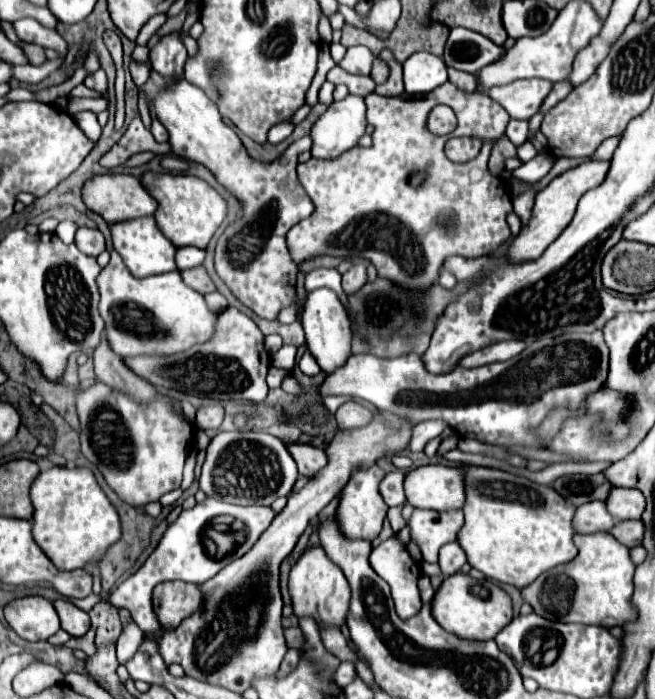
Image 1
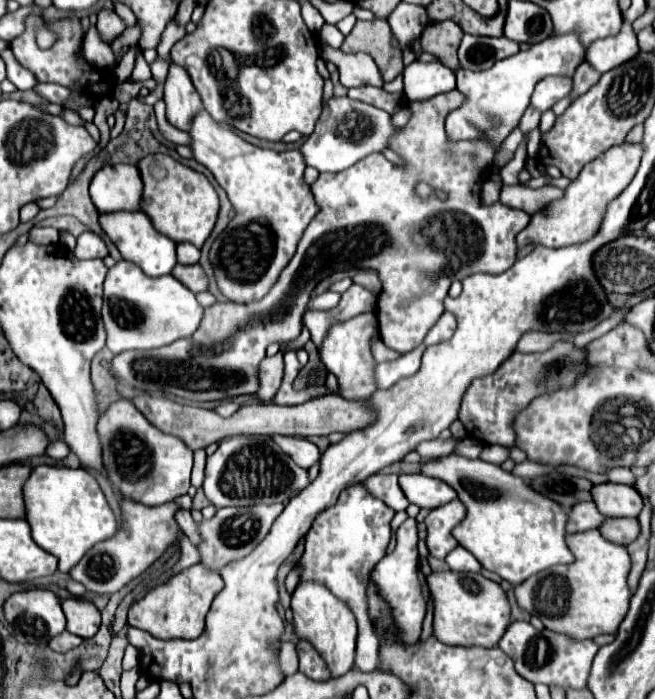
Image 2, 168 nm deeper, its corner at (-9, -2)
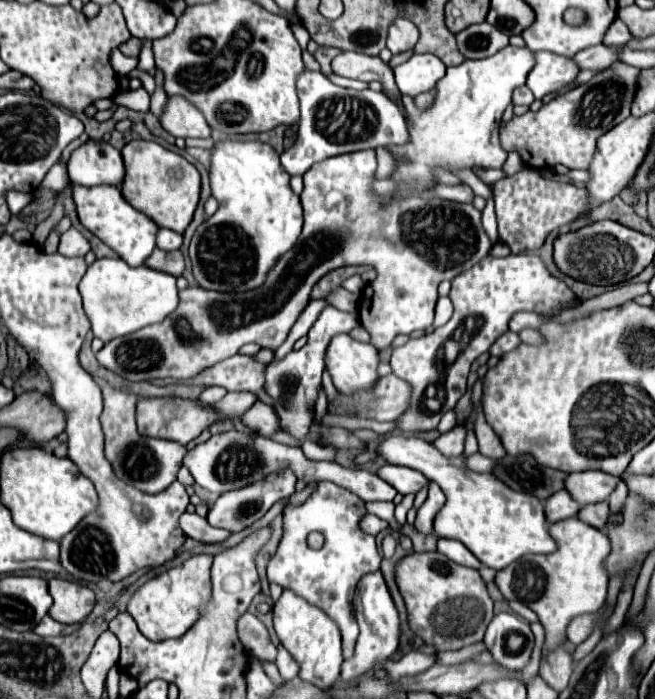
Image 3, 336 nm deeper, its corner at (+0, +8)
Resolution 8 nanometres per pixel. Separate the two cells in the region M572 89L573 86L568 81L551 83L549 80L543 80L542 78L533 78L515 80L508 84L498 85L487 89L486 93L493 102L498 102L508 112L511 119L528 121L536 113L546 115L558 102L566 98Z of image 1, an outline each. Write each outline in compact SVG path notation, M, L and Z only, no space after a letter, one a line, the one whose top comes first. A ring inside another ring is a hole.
M542 78L521 79L489 88L486 93L508 112L511 119L528 121L539 113L540 105L552 91L552 85Z
M558 81L553 83L552 91L544 99L542 105L540 105L539 113L546 115L546 113L554 108L558 102L561 102L563 98L566 98L570 94L573 86L568 81Z

